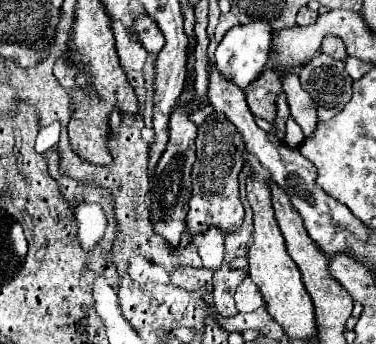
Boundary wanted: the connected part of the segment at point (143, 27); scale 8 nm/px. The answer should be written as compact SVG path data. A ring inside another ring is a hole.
M142 16L134 22L134 36L150 54L158 54L164 46L164 36L160 28L148 16Z

